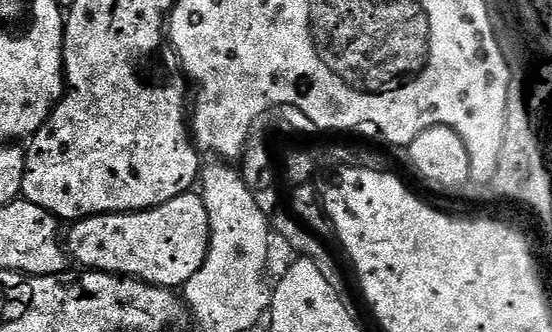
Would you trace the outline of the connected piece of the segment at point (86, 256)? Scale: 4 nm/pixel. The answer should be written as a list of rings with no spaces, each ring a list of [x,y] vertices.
[[[189,192],[178,196],[174,200],[166,200],[166,204],[154,207],[153,210],[134,210],[126,214],[95,214],[89,218],[81,218],[73,221],[72,226],[66,230],[66,254],[69,259],[72,258],[77,262],[77,267],[86,270],[100,270],[103,274],[118,274],[122,278],[137,278],[139,282],[150,282],[153,286],[161,288],[180,288],[203,266],[203,261],[206,260],[208,237],[210,235],[210,226],[207,220],[206,208],[199,193]]]

